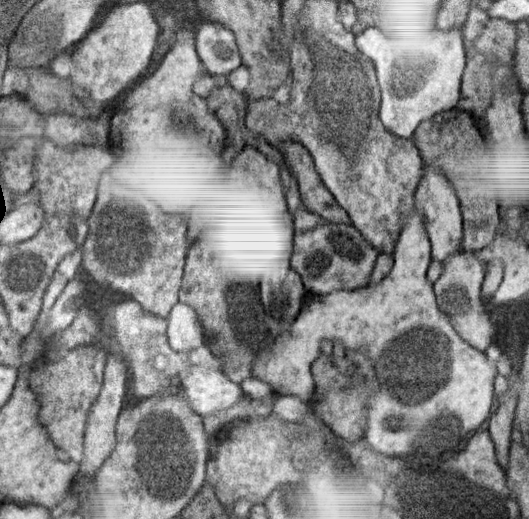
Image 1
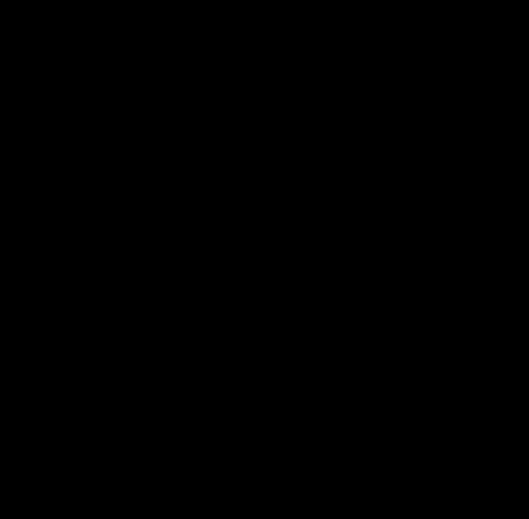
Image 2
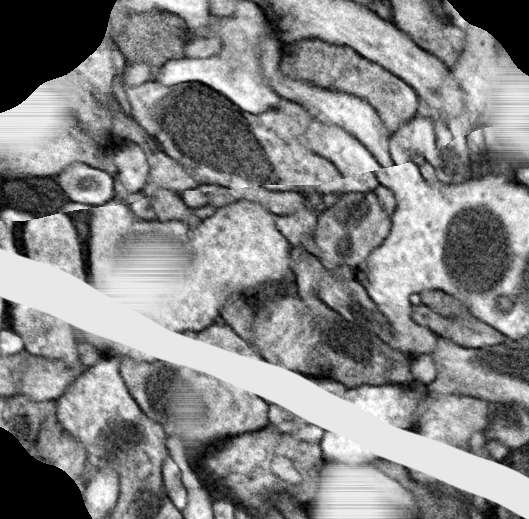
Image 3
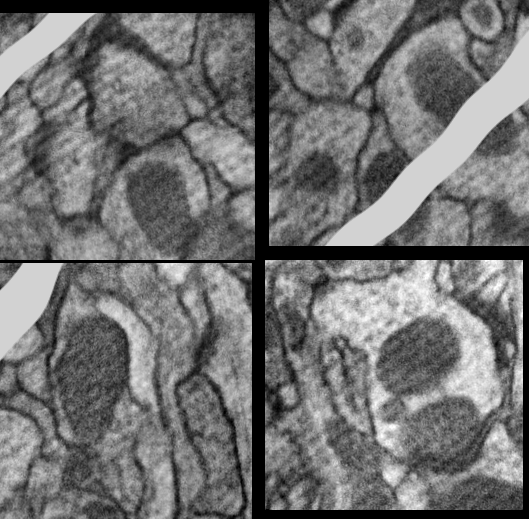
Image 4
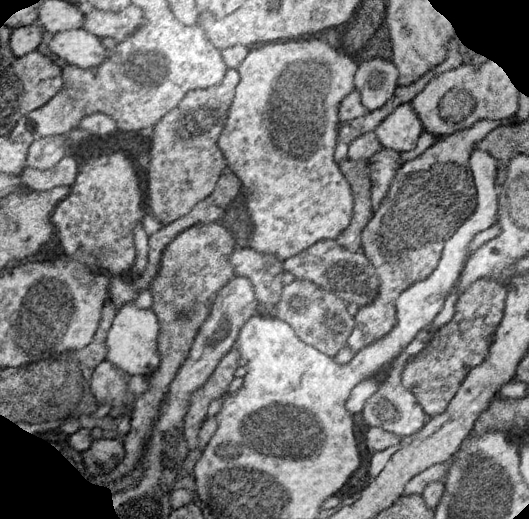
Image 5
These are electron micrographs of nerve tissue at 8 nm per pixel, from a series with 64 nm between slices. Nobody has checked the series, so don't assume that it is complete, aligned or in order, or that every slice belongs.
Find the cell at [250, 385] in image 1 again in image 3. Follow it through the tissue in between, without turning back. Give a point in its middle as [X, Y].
[404, 375]

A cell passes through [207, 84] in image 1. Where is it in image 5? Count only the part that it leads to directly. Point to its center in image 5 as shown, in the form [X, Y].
[351, 108]

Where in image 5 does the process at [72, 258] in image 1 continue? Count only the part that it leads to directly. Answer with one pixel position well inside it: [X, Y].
[99, 125]

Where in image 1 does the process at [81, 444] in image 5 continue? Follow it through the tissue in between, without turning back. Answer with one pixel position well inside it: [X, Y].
[257, 514]

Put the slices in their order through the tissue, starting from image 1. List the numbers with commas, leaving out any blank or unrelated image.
1, 3, 4, 5

